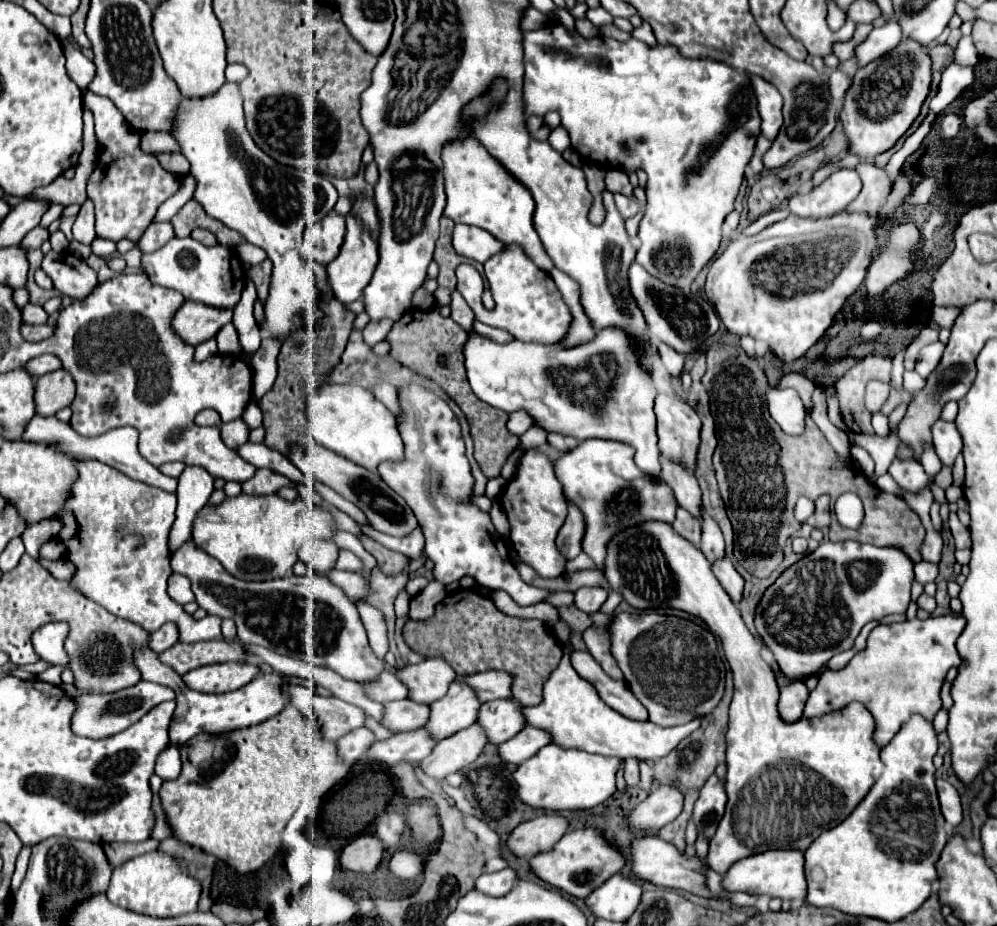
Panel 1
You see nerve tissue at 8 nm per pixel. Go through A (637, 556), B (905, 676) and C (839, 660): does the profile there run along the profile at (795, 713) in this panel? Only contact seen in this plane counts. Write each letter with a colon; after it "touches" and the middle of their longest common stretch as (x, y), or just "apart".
A: touches (779, 712)
B: touches (804, 706)
C: apart

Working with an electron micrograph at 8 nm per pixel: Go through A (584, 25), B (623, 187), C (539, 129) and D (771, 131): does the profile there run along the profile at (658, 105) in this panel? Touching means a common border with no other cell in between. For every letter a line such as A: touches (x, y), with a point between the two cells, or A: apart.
A: touches (585, 37)
B: touches (619, 171)
C: touches (535, 115)
D: touches (756, 103)

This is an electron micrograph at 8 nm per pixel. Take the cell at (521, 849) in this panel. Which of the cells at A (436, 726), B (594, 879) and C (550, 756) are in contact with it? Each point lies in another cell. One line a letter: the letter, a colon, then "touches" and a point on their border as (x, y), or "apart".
A: apart
B: touches (551, 846)
C: touches (552, 812)

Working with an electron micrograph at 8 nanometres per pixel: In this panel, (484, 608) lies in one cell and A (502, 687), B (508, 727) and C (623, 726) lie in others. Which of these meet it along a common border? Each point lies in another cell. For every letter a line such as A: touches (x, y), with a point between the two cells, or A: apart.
A: touches (493, 669)
B: touches (519, 700)
C: touches (547, 680)

